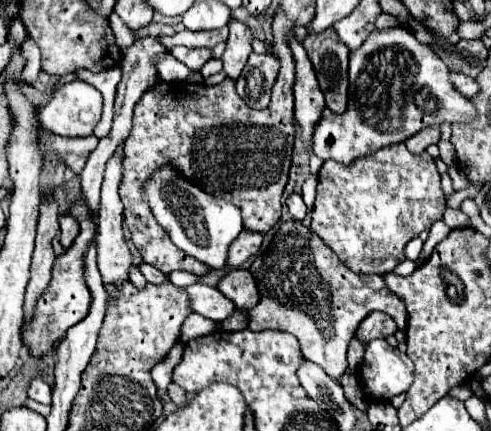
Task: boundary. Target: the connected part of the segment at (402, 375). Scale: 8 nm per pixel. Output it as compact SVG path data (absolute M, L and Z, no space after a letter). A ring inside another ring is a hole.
M375 339L367 345L363 365L359 369L361 389L373 399L393 399L405 393L413 381L411 359L385 339Z

